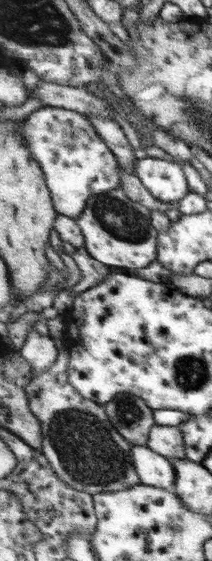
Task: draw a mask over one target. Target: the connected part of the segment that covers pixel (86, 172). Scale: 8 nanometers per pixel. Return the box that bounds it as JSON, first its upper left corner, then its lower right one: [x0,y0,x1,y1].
[19,107,122,218]

